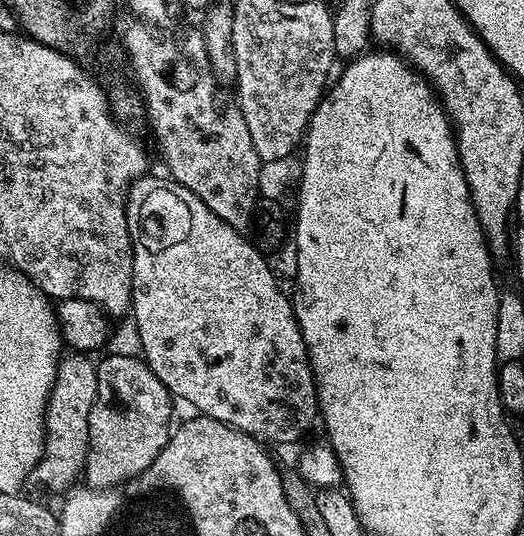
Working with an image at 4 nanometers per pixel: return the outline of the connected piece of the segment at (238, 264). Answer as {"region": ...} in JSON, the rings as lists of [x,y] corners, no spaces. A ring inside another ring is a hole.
{"region":[[[143,176],[136,179],[130,190],[126,194],[126,219],[128,220],[128,232],[130,233],[130,243],[132,244],[132,252],[134,259],[132,260],[132,292],[130,293],[130,310],[134,314],[134,326],[138,329],[138,342],[142,345],[140,351],[141,357],[150,366],[155,376],[161,380],[167,388],[169,388],[171,395],[175,399],[183,398],[190,406],[195,406],[199,415],[211,418],[212,420],[220,420],[224,424],[228,424],[232,428],[236,428],[245,434],[251,434],[252,437],[257,438],[263,444],[271,444],[270,442],[294,442],[301,434],[306,434],[310,430],[310,425],[316,422],[319,417],[318,412],[318,390],[314,387],[314,373],[310,367],[310,357],[306,351],[304,344],[304,336],[300,332],[300,324],[294,315],[294,302],[291,299],[286,299],[284,291],[278,287],[278,278],[274,275],[274,270],[269,266],[267,255],[263,254],[253,241],[243,231],[232,228],[228,224],[224,224],[224,220],[220,220],[220,216],[216,216],[216,212],[212,212],[212,208],[208,208],[208,204],[204,204],[204,200],[200,200],[200,196],[196,196],[192,192],[188,192],[188,188],[184,188],[179,182],[171,180],[169,177],[161,176],[162,178],[150,178],[151,176]]]}

